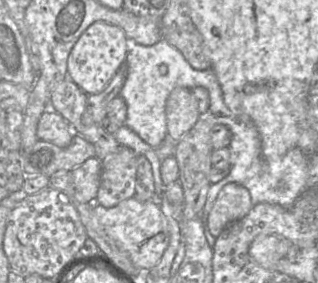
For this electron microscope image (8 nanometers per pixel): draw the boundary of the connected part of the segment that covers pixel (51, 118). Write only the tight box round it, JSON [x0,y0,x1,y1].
[37,110,77,147]

